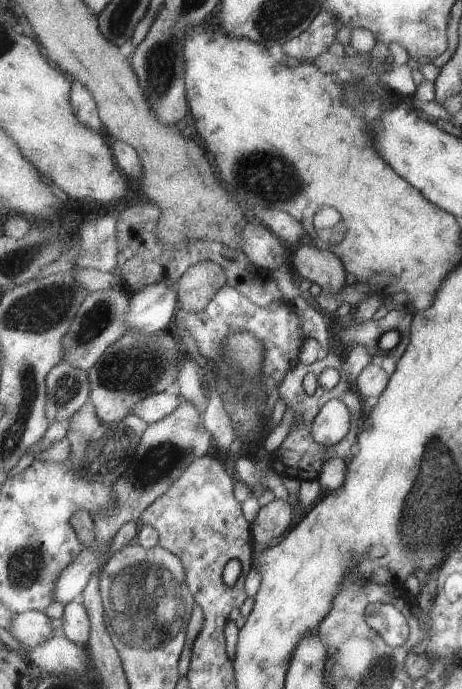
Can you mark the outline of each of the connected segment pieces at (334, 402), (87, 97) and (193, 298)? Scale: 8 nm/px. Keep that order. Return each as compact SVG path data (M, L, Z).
M333 398L321 406L313 426L315 439L324 446L337 445L352 430L353 412L342 399Z
M80 79L73 81L73 108L82 122L99 133L107 134L97 98Z
M204 261L188 269L188 272L180 279L179 282L179 300L178 308L184 307L190 312L200 312L206 310L217 292L229 284L229 278L226 269L217 262Z

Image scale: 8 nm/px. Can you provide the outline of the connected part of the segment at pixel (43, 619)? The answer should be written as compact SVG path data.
M26 611L14 617L10 632L31 650L60 634L61 626L46 611Z

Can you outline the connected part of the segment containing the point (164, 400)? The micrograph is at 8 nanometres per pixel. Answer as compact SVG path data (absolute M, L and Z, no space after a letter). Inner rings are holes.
M178 390L164 391L140 401L134 409L136 415L140 415L149 423L157 423L177 411L187 398Z

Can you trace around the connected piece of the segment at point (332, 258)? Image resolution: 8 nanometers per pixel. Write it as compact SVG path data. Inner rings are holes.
M308 237L294 252L293 258L299 277L318 283L331 297L342 295L348 286L347 266L343 257L330 250L321 249Z

